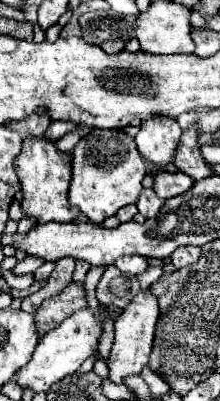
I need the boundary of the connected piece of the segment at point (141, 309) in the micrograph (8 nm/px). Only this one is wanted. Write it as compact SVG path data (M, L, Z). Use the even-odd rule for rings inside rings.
M140 290L132 302L122 310L122 314L116 318L114 322L114 330L116 330L116 338L110 350L110 356L106 360L108 364L108 380L114 384L124 384L126 376L134 376L140 374L142 368L148 364L148 356L152 350L152 340L154 340L154 328L158 322L158 300L152 292L148 290Z

